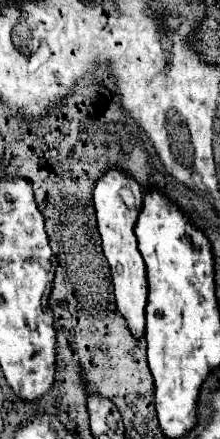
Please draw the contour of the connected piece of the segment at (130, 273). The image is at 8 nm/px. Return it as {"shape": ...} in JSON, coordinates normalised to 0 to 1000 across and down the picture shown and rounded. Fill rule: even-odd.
{"shape":[[[495,385],[450,412],[423,435],[423,462],[441,485],[441,522],[459,535],[459,563],[505,608],[514,654],[523,654],[523,695],[532,708],[577,731],[577,745],[595,763],[641,777],[659,768],[659,690],[668,690],[668,626],[659,626],[659,599],[623,567],[623,540],[614,540],[614,508],[650,472],[650,440],[641,426],[577,403],[541,385]],[[586,431],[605,444],[605,458],[568,458],[550,435]]]}

